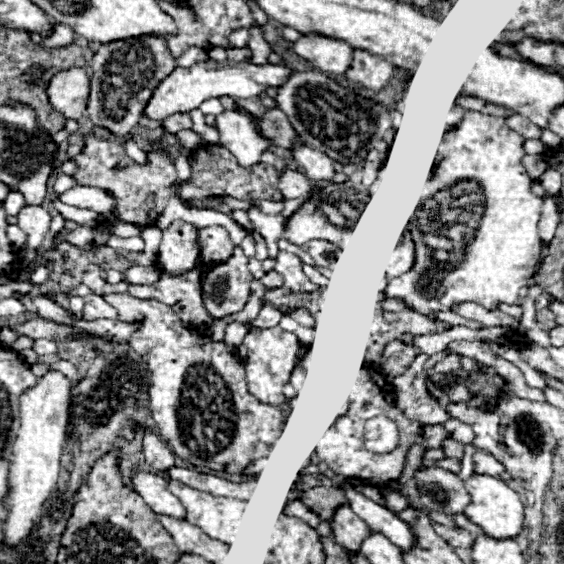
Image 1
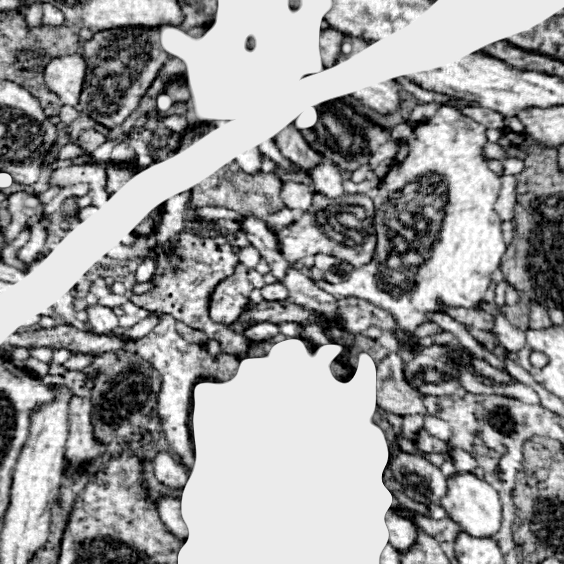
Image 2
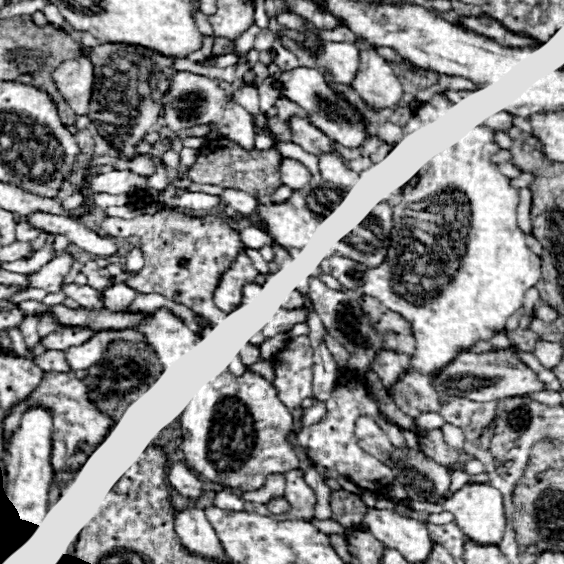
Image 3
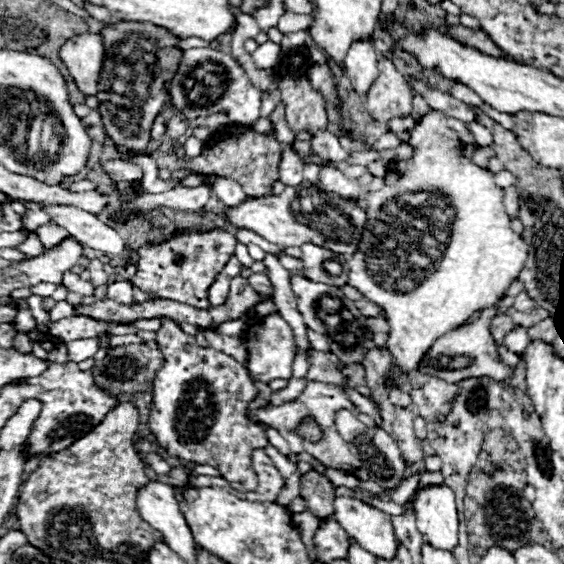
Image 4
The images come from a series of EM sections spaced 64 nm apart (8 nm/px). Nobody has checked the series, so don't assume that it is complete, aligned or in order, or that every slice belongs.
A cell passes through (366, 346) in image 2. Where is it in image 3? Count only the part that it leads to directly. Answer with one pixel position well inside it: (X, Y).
(389, 365)

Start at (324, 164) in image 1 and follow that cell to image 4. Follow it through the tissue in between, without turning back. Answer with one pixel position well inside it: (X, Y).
(332, 178)

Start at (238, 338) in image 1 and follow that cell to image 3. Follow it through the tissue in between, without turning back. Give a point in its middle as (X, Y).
(184, 256)

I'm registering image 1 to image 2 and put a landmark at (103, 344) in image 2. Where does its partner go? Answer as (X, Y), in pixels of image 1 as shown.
(96, 336)

